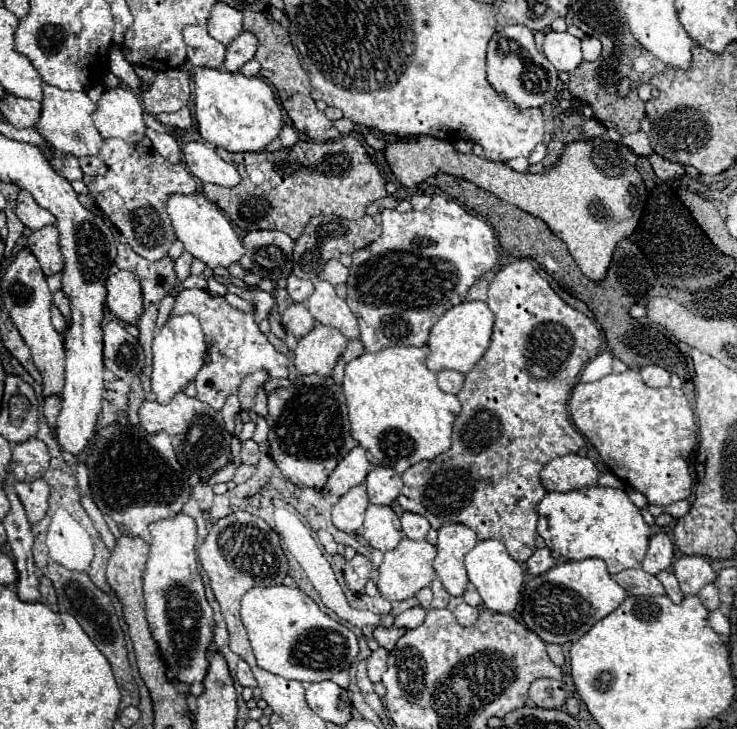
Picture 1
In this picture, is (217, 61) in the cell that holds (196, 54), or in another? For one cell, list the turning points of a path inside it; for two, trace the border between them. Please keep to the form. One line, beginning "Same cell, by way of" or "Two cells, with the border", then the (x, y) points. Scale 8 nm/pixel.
Same cell, by way of (207, 55)

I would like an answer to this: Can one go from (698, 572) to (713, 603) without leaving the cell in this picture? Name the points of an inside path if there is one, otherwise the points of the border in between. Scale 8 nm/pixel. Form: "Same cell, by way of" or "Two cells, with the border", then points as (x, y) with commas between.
Two cells, with the border (697, 596), (697, 593), (703, 587), (705, 587), (705, 585), (710, 585), (711, 583), (714, 583)

